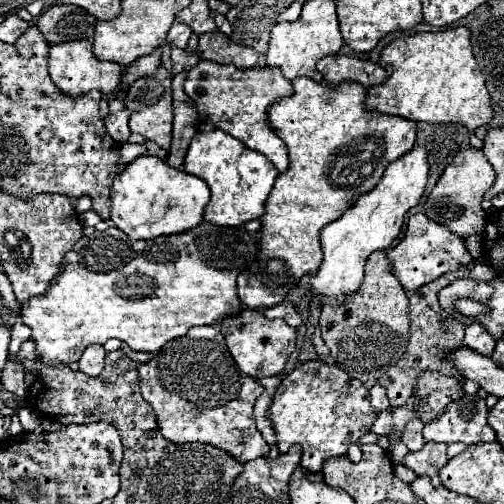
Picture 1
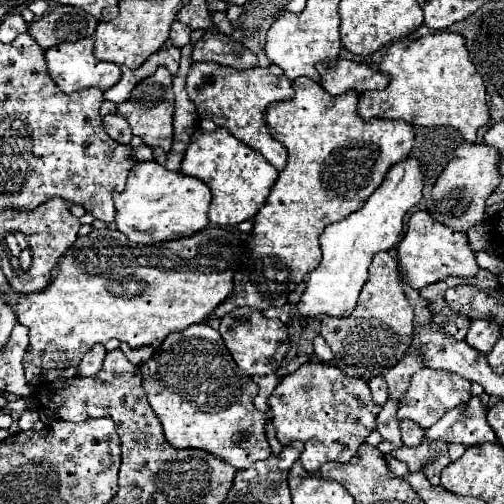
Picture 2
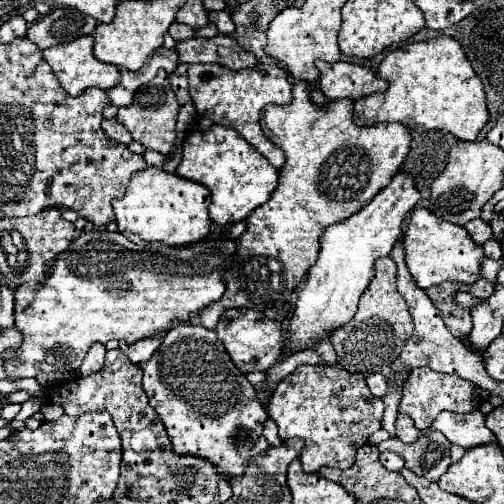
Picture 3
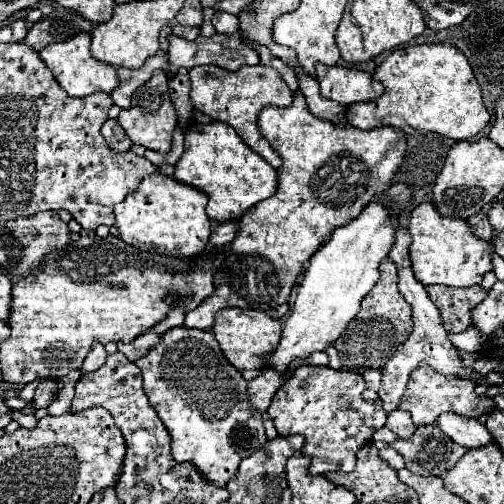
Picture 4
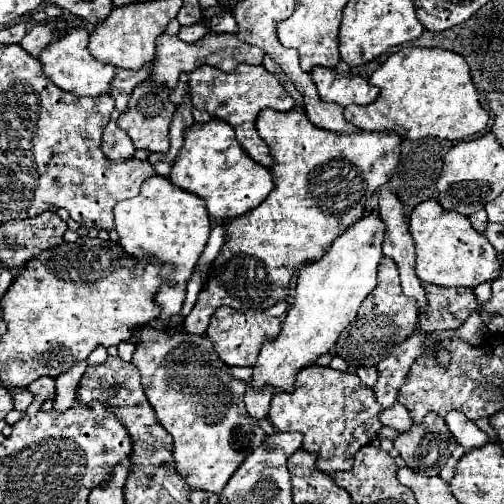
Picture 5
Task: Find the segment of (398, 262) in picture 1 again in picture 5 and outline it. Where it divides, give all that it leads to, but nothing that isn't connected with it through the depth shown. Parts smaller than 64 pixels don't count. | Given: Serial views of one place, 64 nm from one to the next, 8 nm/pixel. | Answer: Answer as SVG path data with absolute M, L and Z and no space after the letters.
M426 200L412 210L410 234L416 246L416 274L426 284L474 288L500 276L500 256L494 246L472 228L466 216L444 210L438 200Z

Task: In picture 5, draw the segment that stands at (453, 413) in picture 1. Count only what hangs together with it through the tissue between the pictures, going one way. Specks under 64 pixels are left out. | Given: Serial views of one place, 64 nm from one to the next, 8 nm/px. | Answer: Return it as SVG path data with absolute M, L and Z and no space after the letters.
M452 410L448 416L446 416L446 424L450 428L450 432L456 436L458 444L464 446L466 450L472 450L472 448L480 448L484 444L490 442L488 434L482 432L472 420L468 420L464 414L460 414L458 410Z

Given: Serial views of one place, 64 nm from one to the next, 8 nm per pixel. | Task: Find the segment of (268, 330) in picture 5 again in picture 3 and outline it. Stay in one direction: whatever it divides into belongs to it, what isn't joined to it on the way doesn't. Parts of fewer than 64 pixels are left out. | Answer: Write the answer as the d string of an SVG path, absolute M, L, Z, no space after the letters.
M236 308L236 310L228 310L220 316L218 326L214 328L218 340L224 344L226 352L230 354L232 362L238 366L240 372L254 372L254 370L262 370L266 372L268 368L272 368L280 356L282 356L282 346L284 346L284 338L282 338L282 328L278 320L268 320L262 312L252 310L252 308Z

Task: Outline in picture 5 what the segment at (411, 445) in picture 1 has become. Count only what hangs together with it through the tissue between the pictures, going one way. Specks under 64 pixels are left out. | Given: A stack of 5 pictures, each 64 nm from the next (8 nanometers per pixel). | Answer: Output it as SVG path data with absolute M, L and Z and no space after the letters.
M400 402L392 404L390 408L384 408L384 412L380 412L380 422L386 424L386 426L396 428L398 432L404 432L404 430L408 430L412 426L412 418L410 418L408 410Z

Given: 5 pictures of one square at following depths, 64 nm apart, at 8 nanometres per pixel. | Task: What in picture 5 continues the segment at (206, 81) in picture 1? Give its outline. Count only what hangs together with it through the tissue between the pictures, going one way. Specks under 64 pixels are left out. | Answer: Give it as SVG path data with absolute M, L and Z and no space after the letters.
M238 64L232 72L220 72L212 66L200 66L190 74L190 88L192 88L192 104L194 108L206 110L214 118L224 118L234 130L240 146L244 152L262 166L272 166L272 158L268 152L268 146L264 140L260 140L256 132L256 116L260 110L268 106L284 106L284 112L292 110L294 98L286 92L286 88L270 74L264 66L252 66L252 64Z

